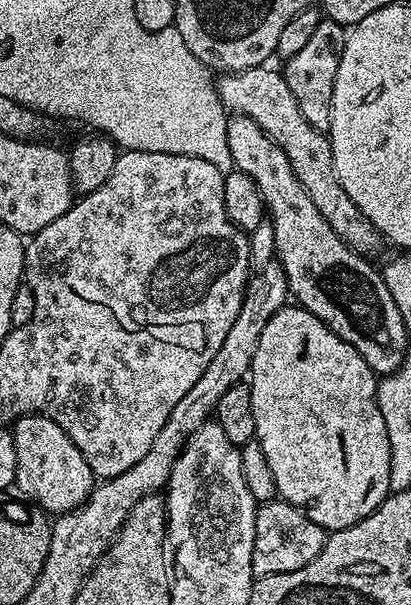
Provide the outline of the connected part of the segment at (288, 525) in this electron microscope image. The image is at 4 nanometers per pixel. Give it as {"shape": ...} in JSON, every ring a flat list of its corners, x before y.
{"shape":[[282,498,260,503,255,510,255,541,253,542,253,574,268,576,301,570,317,554,321,554,328,533,308,518,297,506]]}

